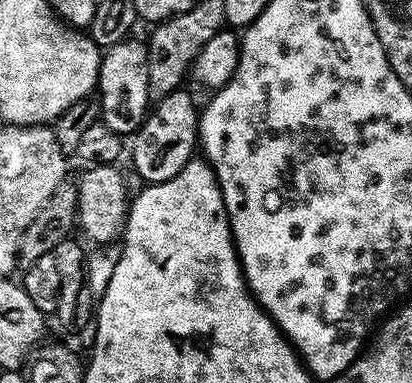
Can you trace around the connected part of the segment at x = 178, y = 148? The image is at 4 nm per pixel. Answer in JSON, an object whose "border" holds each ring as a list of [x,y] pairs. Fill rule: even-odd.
{"border":[[[186,88],[174,89],[165,99],[154,102],[150,106],[143,126],[133,134],[129,141],[129,157],[140,182],[156,185],[162,181],[173,179],[185,163],[196,156],[199,145],[200,106],[186,93]]]}

